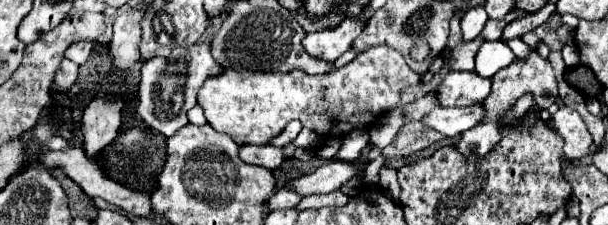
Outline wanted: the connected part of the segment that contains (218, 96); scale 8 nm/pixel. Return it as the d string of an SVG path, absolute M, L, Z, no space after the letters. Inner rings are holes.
M388 45L368 49L362 59L354 59L336 73L328 75L306 75L302 71L292 73L238 73L224 71L212 77L198 91L198 105L204 109L208 123L230 135L236 145L266 145L292 121L302 121L304 127L314 129L318 135L328 139L334 127L336 115L336 137L350 133L352 129L372 127L386 109L394 107L400 99L400 91L418 85L422 79L414 73L404 57Z

